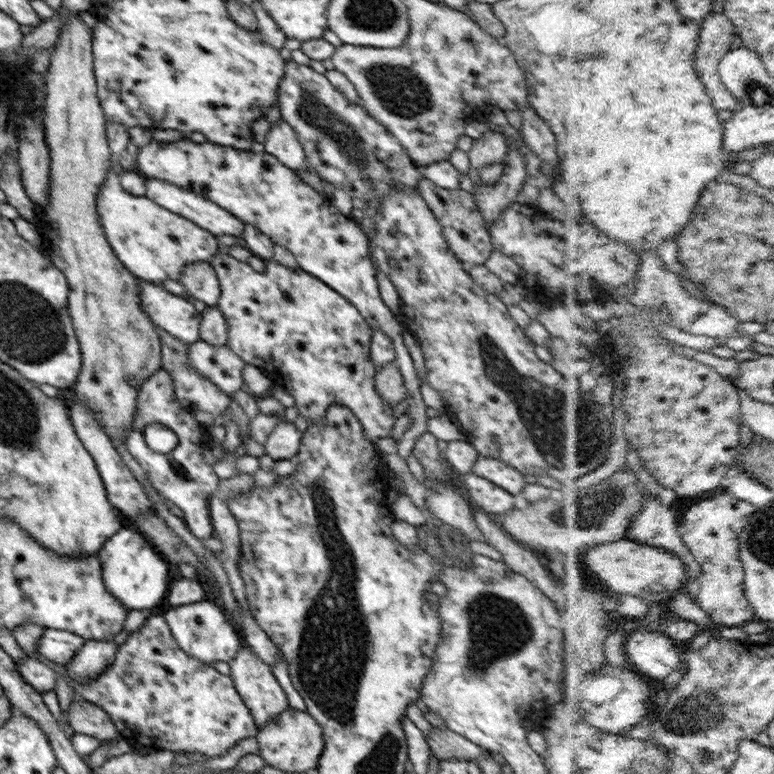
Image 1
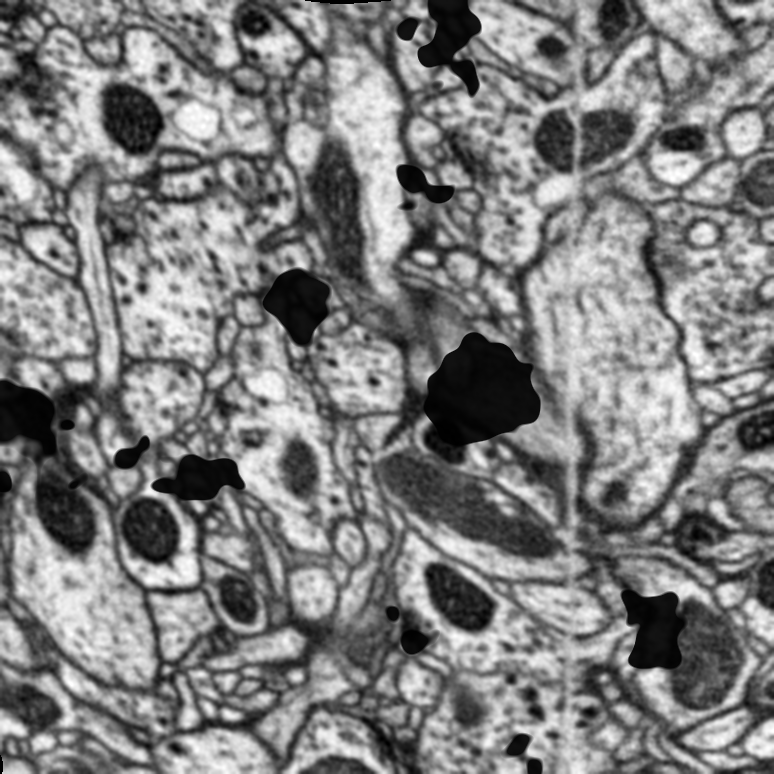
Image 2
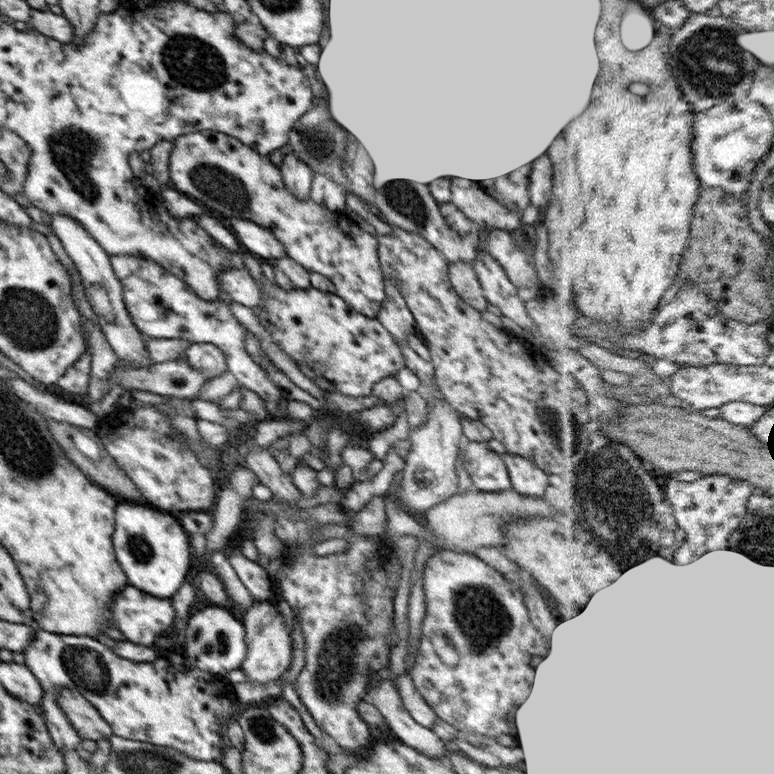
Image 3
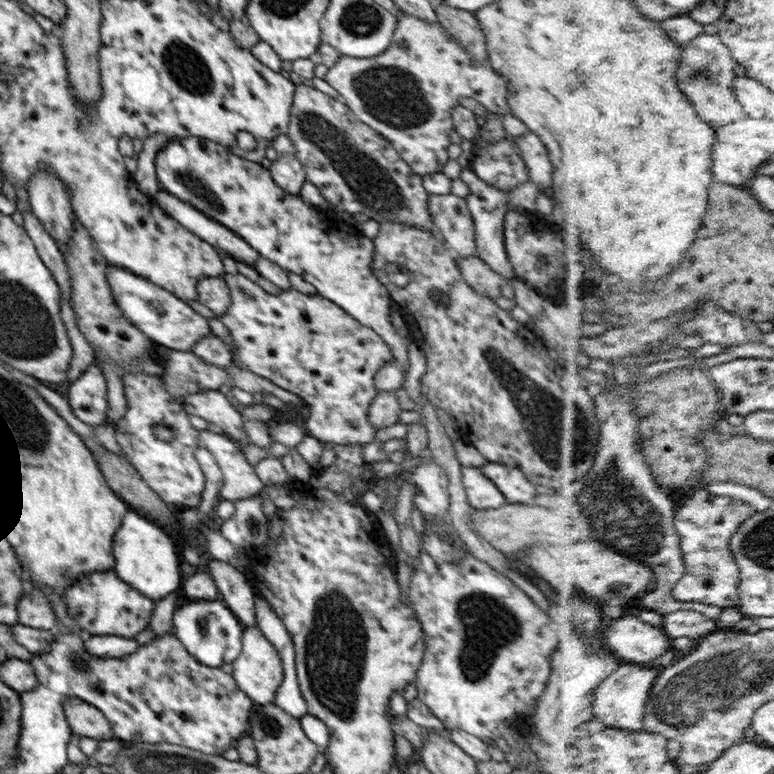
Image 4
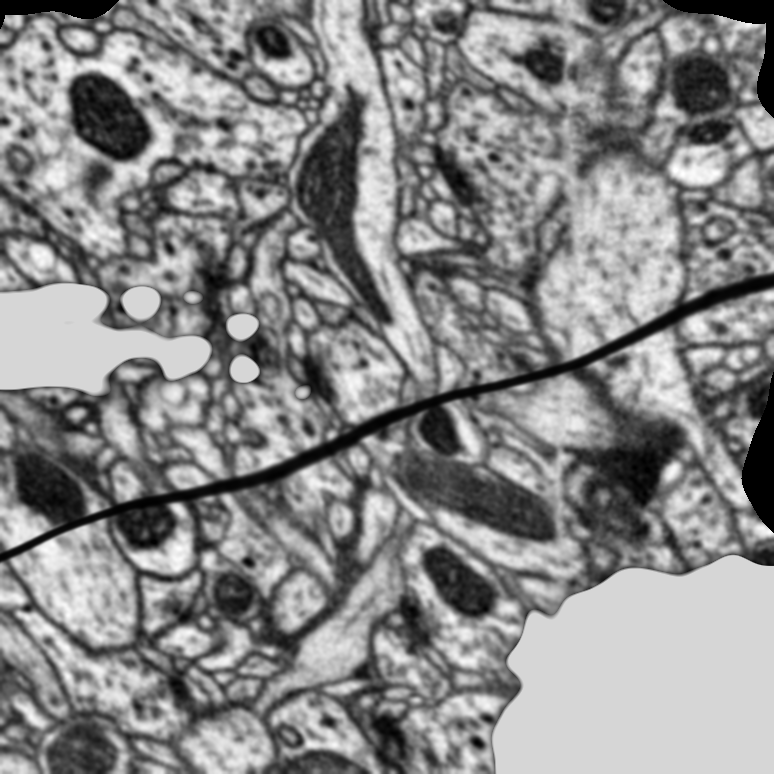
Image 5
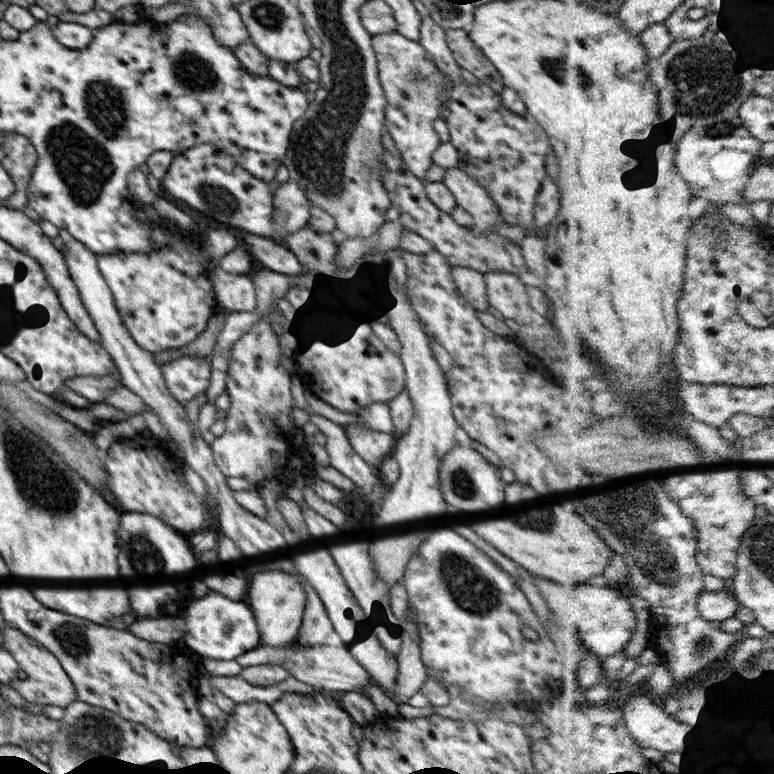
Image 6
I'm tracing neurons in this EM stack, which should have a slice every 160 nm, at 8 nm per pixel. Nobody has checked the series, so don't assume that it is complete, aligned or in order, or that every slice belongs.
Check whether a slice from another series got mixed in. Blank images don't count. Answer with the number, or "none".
none

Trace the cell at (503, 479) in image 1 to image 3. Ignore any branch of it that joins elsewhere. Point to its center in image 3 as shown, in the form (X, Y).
(526, 477)

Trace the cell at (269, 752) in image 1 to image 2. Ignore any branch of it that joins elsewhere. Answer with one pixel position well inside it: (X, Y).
(213, 758)

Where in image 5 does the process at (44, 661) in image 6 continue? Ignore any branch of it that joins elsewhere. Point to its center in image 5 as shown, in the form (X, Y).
(20, 652)

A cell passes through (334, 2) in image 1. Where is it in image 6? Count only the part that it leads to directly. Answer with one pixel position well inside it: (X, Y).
(378, 17)

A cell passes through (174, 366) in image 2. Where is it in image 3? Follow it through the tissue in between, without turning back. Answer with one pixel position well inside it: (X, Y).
(207, 359)

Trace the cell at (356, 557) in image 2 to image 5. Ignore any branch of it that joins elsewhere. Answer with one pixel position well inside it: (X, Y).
(343, 520)

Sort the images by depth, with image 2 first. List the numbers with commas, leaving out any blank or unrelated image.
2, 5, 6, 3, 4, 1

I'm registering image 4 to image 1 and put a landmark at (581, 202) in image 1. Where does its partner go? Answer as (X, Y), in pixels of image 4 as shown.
(580, 205)

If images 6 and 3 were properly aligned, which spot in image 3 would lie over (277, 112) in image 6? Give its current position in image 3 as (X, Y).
(283, 103)

